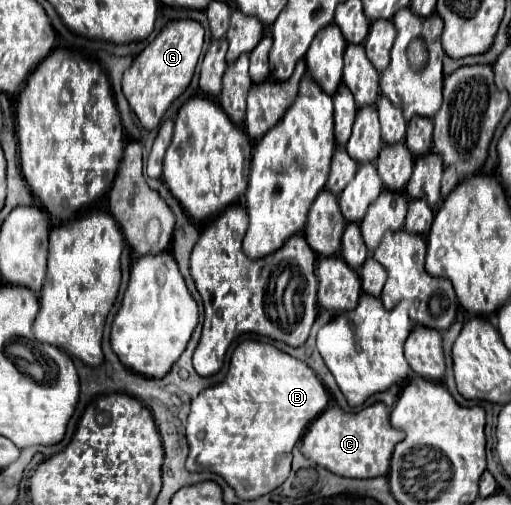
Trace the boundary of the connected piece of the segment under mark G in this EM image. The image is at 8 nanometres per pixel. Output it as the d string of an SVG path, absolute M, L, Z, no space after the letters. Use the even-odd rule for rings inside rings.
M193 19L169 21L157 33L157 37L151 43L147 43L147 47L133 59L131 67L125 71L123 93L145 129L149 129L149 131L155 129L161 123L169 105L191 83L193 73L195 73L195 65L201 55L203 35L205 35L203 25Z

